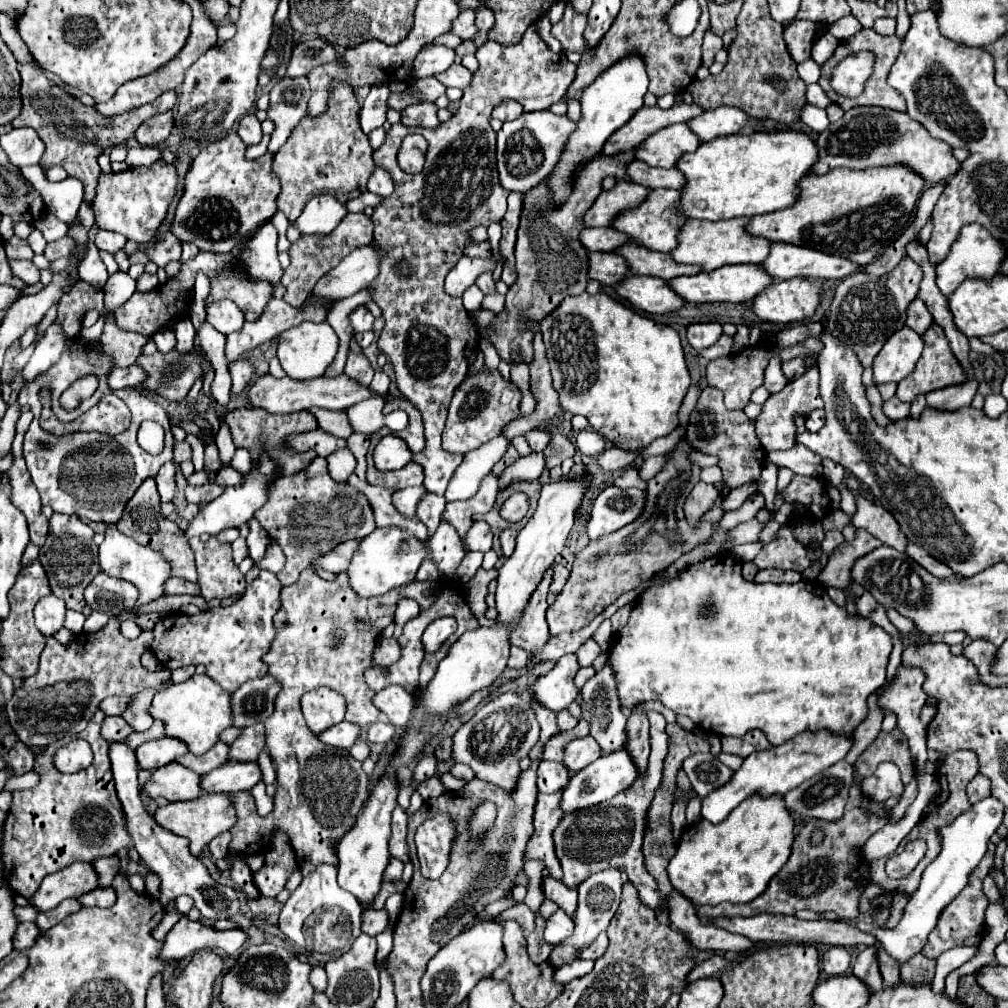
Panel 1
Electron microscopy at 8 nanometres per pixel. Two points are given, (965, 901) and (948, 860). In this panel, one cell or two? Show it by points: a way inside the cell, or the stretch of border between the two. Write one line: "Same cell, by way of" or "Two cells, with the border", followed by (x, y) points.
Two cells, with the border (937, 924), (941, 911), (967, 885), (971, 871), (979, 865), (981, 859), (985, 856), (990, 842)

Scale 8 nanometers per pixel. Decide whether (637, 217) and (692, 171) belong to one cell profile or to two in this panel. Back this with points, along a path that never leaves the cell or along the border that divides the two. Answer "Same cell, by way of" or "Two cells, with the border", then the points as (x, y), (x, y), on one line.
Two cells, with the border (679, 190), (677, 211), (682, 216), (685, 216), (687, 218)

